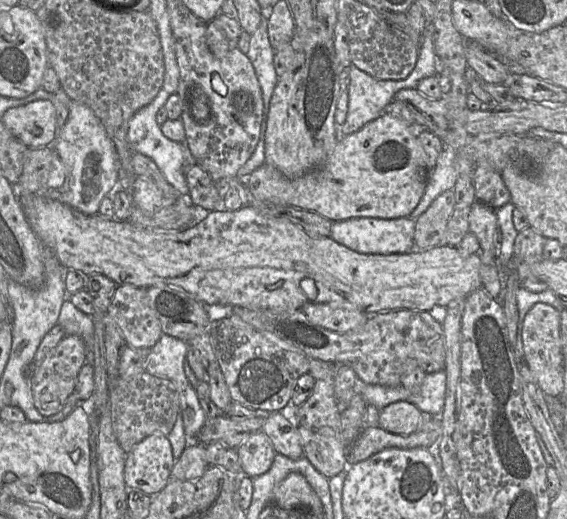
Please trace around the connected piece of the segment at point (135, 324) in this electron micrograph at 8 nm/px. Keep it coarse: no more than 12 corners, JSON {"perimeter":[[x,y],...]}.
{"perimeter":[[118,285],[107,315],[125,343],[163,334],[146,288]]}

